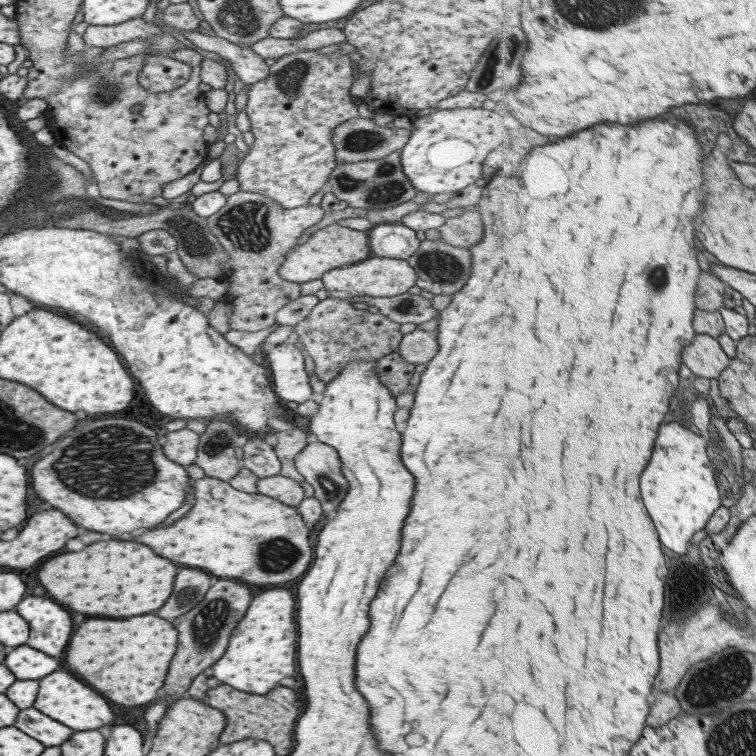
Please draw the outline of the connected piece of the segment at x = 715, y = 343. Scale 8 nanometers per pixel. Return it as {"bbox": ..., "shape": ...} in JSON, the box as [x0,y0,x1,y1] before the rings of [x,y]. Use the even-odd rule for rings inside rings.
{"bbox":[684,334,732,379],"shape":[[[699,334],[694,344],[684,349],[684,363],[698,376],[719,379],[732,364],[720,340],[708,334]]]}

